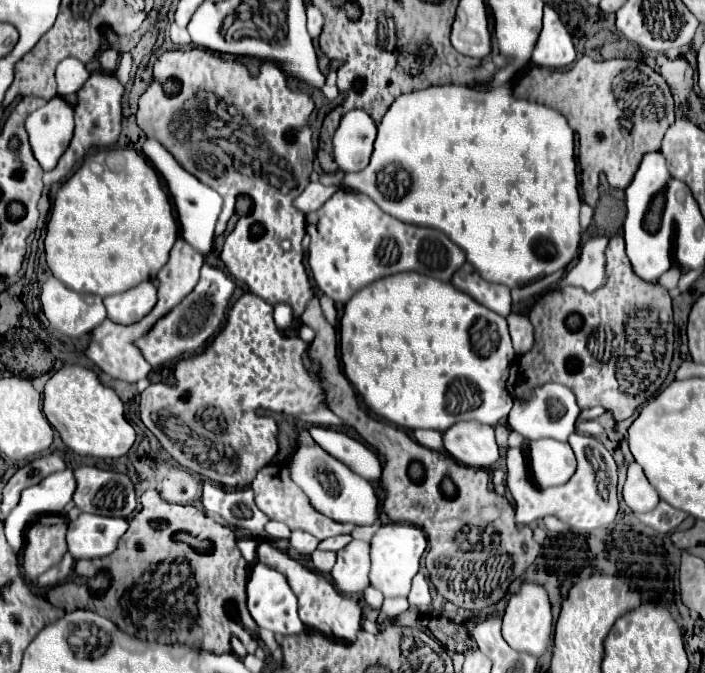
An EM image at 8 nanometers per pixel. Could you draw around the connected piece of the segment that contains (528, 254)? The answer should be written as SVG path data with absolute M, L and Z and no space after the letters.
M459 85L429 87L429 89L413 91L413 93L407 93L407 95L401 95L399 99L395 99L395 103L389 107L383 121L379 123L379 133L377 133L377 139L375 139L375 151L371 155L371 163L361 173L345 177L339 185L333 185L333 187L325 187L321 183L309 183L309 187L295 199L295 209L309 215L309 213L321 209L323 203L335 191L351 189L351 191L357 191L357 193L365 193L385 213L389 213L391 217L395 217L395 219L399 219L403 223L439 229L455 245L459 245L465 251L467 261L479 271L479 275L483 275L483 279L487 279L491 283L507 285L509 289L515 289L515 287L525 287L525 285L529 285L529 283L533 283L533 281L537 281L541 277L547 277L551 273L557 273L557 271L565 269L579 253L579 243L581 243L581 225L579 225L581 197L579 197L579 189L577 189L577 171L575 171L575 167L577 165L575 165L575 153L573 153L573 129L567 125L567 119L561 113L557 113L557 111L553 111L549 107L543 107L539 103L515 99L509 85L485 91L485 95L483 95L483 91L473 91L469 87L459 87Z

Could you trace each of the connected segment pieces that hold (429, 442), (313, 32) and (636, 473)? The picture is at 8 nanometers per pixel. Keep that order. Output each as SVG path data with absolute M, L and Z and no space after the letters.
M419 429L415 431L415 439L433 451L443 451L443 443L441 443L441 433L439 431L431 431L431 429Z
M311 5L307 9L307 31L313 39L317 39L321 35L321 27L323 27L323 15L319 9L315 9L315 5Z
M637 463L629 465L627 471L627 481L623 487L623 499L631 507L633 513L647 513L657 507L659 495L647 481L643 469Z

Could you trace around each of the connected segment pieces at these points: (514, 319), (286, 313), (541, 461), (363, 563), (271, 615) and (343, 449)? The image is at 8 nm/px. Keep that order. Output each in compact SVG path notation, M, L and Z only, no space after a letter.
M511 312L506 317L506 320L511 339L513 339L515 353L517 353L517 355L523 355L523 353L531 351L531 345L535 343L535 335L533 335L533 327L519 327L519 317L526 316Z
M285 303L275 305L273 315L275 315L275 323L277 323L277 327L279 327L281 331L291 329L291 323L295 323L295 317L291 315L291 309L289 309L289 307L285 307Z
M541 439L529 443L531 471L539 487L557 487L567 483L575 469L577 459L569 443L559 443L555 439Z
M351 541L337 553L337 563L331 571L333 583L339 593L355 595L369 587L369 543Z
M255 563L251 567L251 575L247 583L247 605L249 605L251 617L261 629L269 629L281 635L293 635L293 633L305 631L305 625L297 615L297 597L291 591L287 579L263 563Z
M309 427L309 433L319 445L323 445L327 453L343 461L351 471L359 473L363 479L377 481L381 477L381 461L377 453L371 451L367 445L333 429Z

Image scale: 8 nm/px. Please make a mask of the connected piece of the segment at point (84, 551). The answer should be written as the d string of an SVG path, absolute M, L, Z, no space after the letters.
M81 513L69 523L67 545L73 559L97 559L113 553L129 523L123 517L101 517Z

